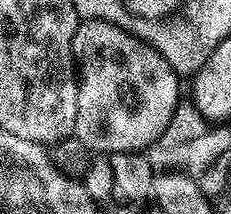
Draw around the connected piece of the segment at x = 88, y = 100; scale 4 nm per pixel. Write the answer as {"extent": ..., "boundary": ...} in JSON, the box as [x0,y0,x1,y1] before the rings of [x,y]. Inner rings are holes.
{"extent":[73,19,181,155],"boundary":[[[83,19],[77,31],[73,31],[73,59],[79,79],[74,136],[79,137],[85,147],[99,155],[138,153],[146,150],[146,145],[153,144],[170,127],[175,108],[179,105],[181,77],[152,45],[146,45],[113,23],[105,23],[101,19]]]}

